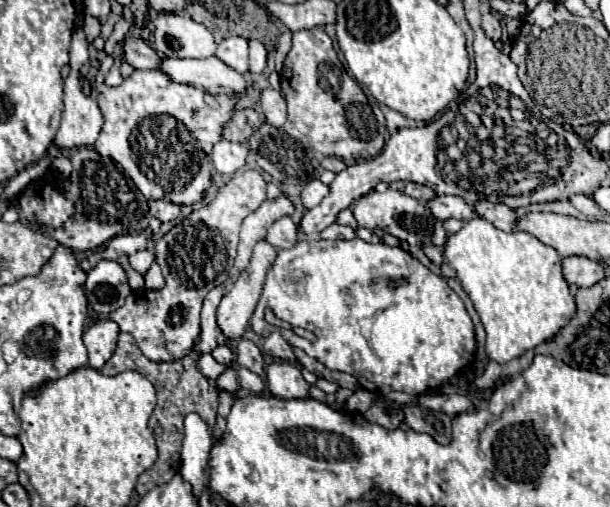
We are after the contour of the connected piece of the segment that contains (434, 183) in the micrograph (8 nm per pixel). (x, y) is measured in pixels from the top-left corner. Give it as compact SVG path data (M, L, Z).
M458 103L450 104L450 110L438 118L422 126L422 128L402 128L390 140L386 142L382 154L378 158L372 158L368 162L358 162L336 174L334 182L330 184L330 194L312 210L306 210L300 222L300 232L306 238L318 238L318 234L336 222L336 216L340 210L348 208L356 198L368 194L378 182L394 182L394 180L404 180L404 182L416 182L422 186L432 188L438 195L445 193L446 183L440 178L436 164L438 164L438 132L442 127L447 126L455 119L456 111L458 112Z

